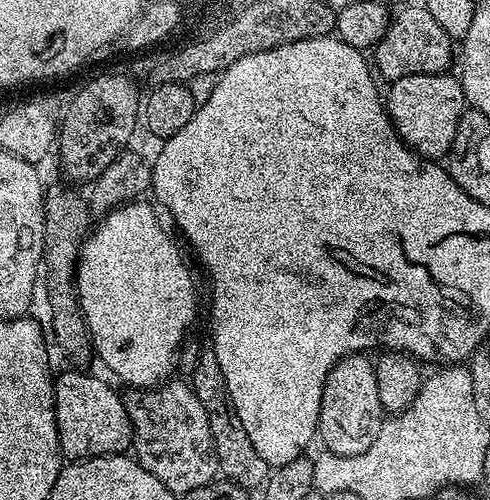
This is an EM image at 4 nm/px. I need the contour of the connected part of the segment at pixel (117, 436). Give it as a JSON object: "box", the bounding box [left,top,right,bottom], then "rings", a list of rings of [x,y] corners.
{"box":[55,373,133,459],"rings":[[[64,373],[55,378],[56,426],[60,440],[60,452],[68,459],[85,457],[111,457],[124,455],[133,448],[132,419],[124,405],[124,397],[116,394],[100,377],[91,377],[88,373]]]}

